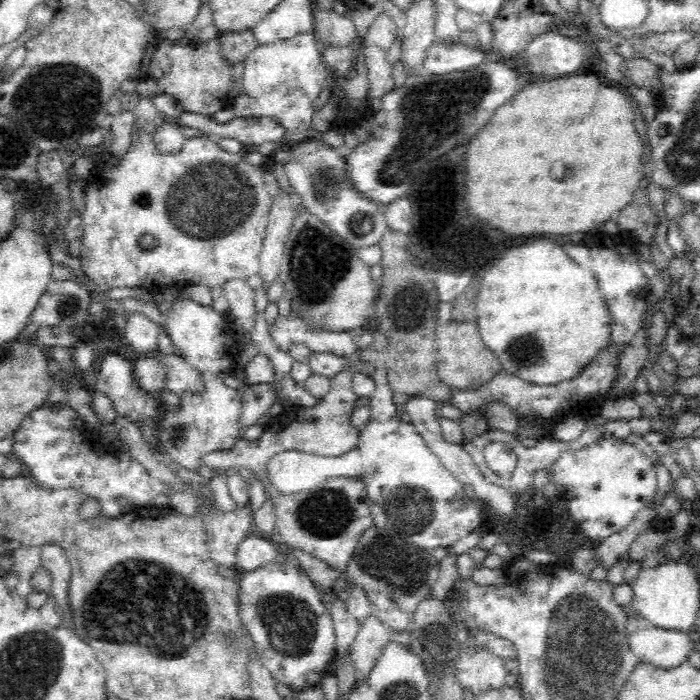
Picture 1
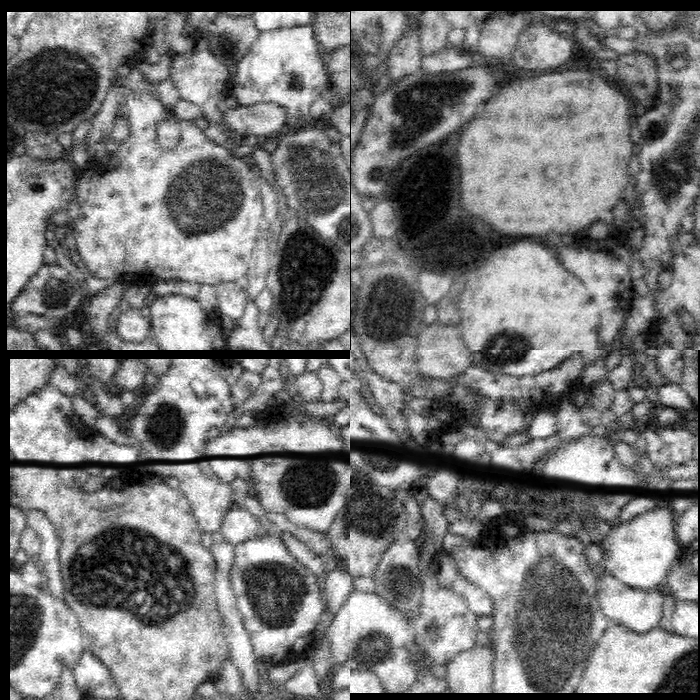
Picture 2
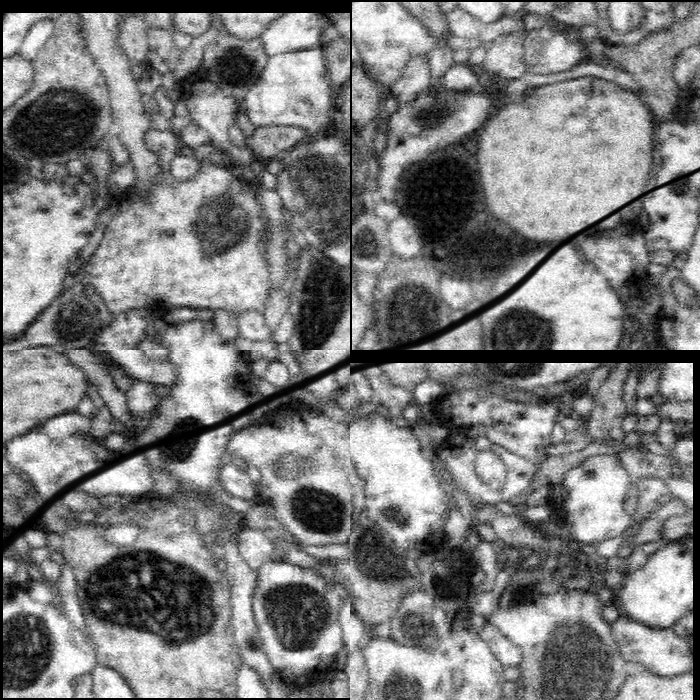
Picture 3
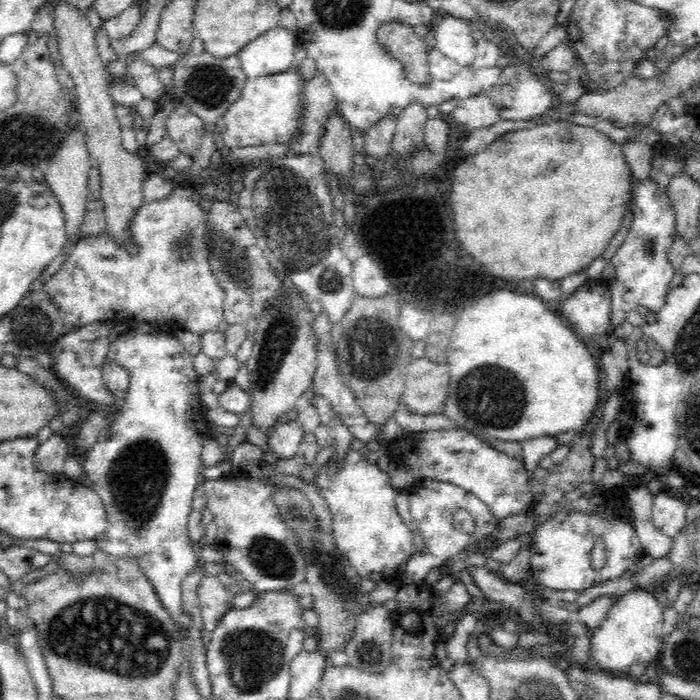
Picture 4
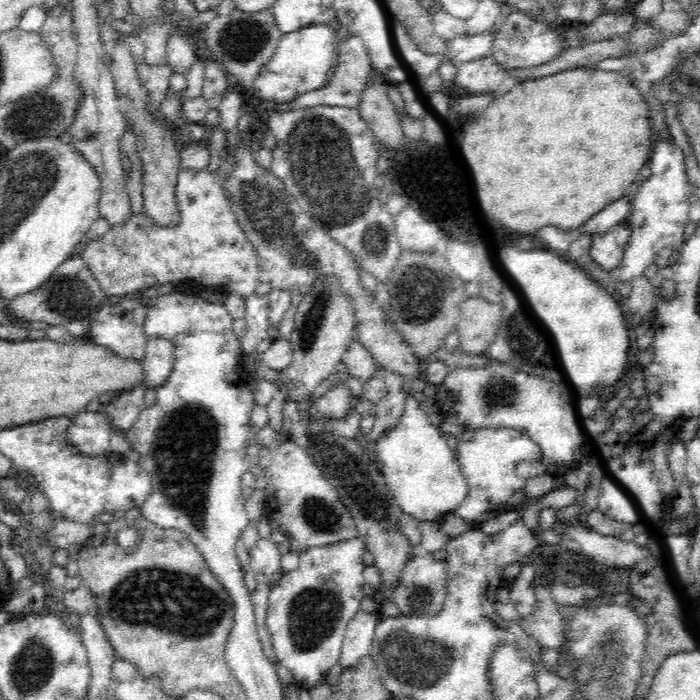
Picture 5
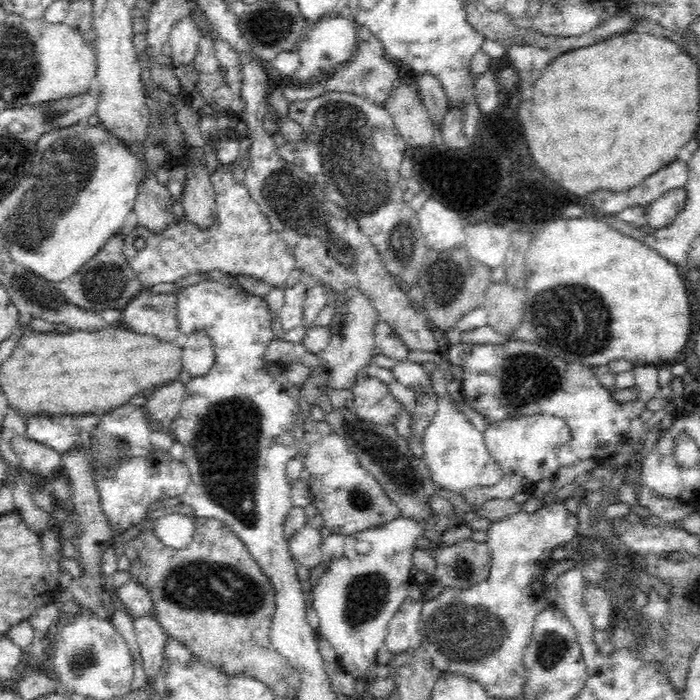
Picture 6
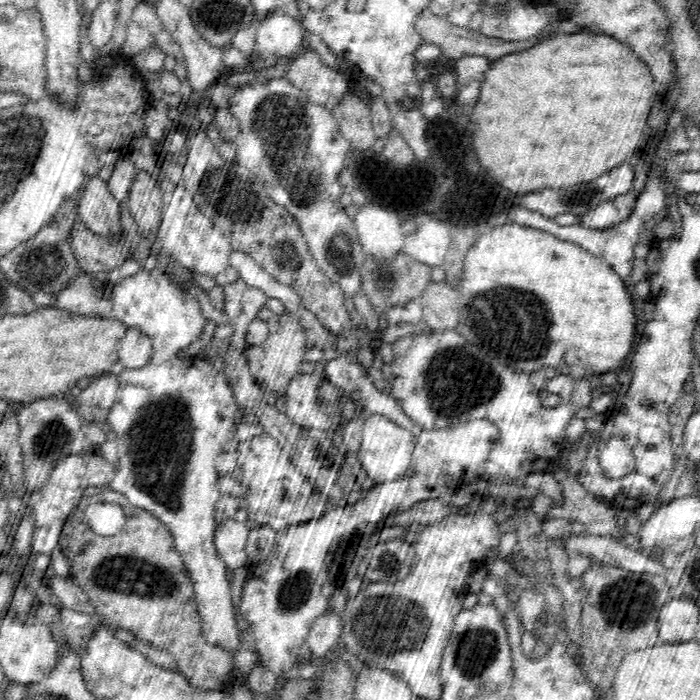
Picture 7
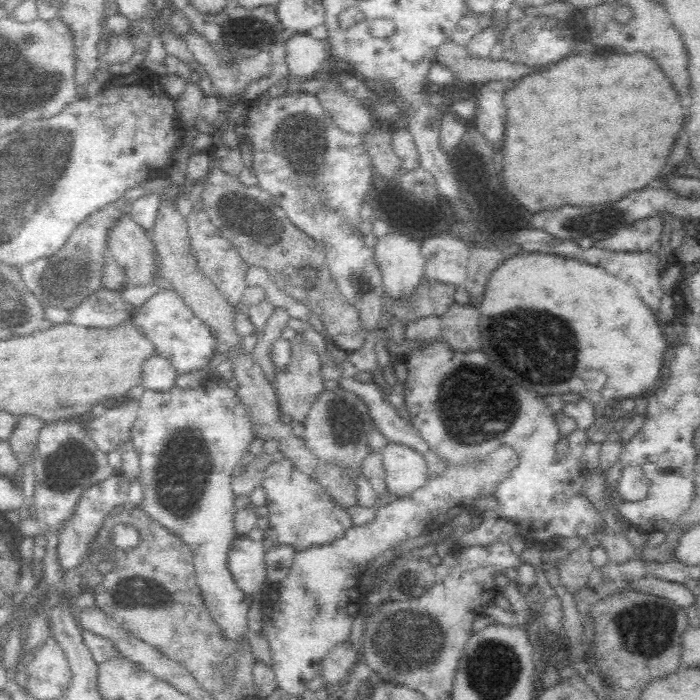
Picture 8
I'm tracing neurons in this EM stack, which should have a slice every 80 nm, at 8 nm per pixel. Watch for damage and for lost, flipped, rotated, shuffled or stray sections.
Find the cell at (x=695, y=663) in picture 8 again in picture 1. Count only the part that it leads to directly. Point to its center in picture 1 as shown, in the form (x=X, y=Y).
(x=664, y=649)

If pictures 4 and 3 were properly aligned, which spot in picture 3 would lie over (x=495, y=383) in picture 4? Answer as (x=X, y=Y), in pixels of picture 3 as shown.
(x=526, y=324)

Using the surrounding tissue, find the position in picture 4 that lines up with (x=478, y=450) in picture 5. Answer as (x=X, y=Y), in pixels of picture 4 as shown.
(x=423, y=505)

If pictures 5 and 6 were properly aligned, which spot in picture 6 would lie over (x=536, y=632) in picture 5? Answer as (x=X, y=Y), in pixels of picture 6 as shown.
(x=579, y=613)

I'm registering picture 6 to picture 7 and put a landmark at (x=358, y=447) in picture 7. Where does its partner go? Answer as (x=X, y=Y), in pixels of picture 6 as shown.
(x=427, y=448)

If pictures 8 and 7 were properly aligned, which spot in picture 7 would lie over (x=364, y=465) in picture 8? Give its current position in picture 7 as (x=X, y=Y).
(x=344, y=443)

